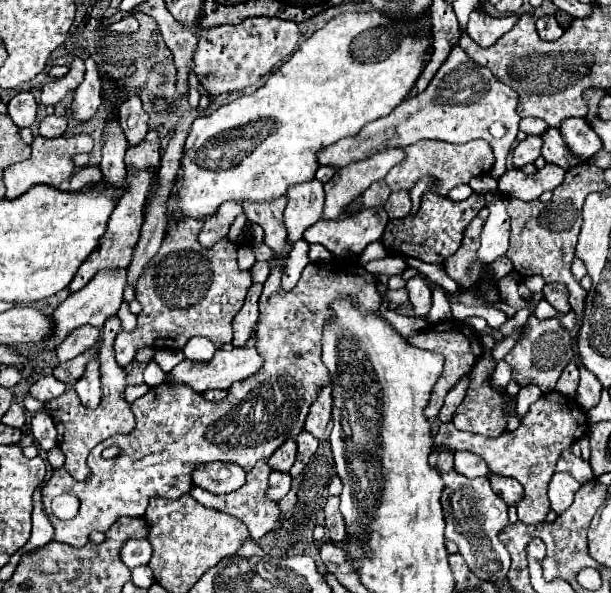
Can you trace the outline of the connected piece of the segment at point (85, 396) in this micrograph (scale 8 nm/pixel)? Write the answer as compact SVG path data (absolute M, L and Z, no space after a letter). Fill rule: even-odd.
M91 361L87 363L87 369L85 369L85 379L77 381L75 385L75 391L81 399L81 403L89 409L95 409L101 401L101 381L99 381L99 361Z

